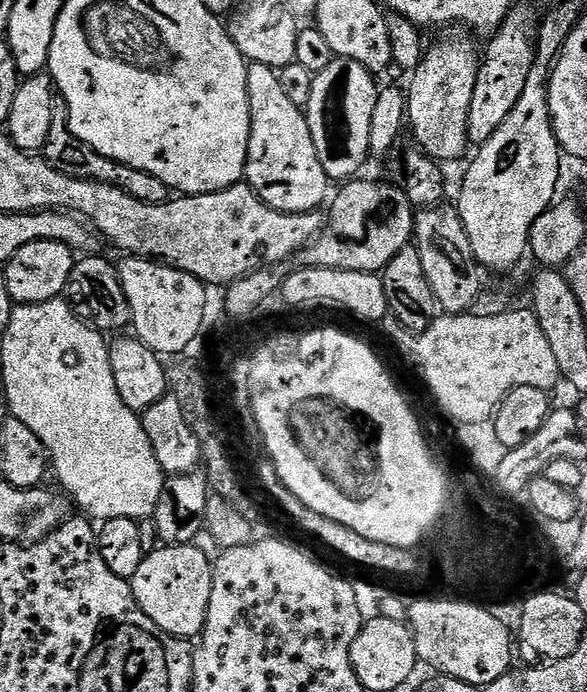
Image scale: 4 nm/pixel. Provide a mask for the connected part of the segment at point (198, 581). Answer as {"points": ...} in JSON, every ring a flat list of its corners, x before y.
{"points":[[168,544,153,547,134,573,134,587,140,603,177,633,199,633,208,620,210,594,214,590,214,560,191,544]]}

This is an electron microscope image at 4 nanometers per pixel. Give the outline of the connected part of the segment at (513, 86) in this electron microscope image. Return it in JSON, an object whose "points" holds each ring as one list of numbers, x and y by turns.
{"points":[[517,6,508,13,504,23,491,37,492,45,488,53,483,53,480,69,476,72,474,98,470,98,468,115,468,138,473,145,481,146,509,117,511,110,522,98,526,87,526,78,535,62,538,14,532,8]]}

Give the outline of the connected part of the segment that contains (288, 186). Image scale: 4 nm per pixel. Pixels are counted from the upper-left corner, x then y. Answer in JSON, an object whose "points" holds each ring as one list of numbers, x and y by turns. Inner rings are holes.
{"points":[[249,63,248,98,252,101,252,133,248,143,247,183,265,202,280,212,312,212,319,209,319,204,329,199,330,181,318,158,305,109,290,100,282,88,279,71,269,65]]}

